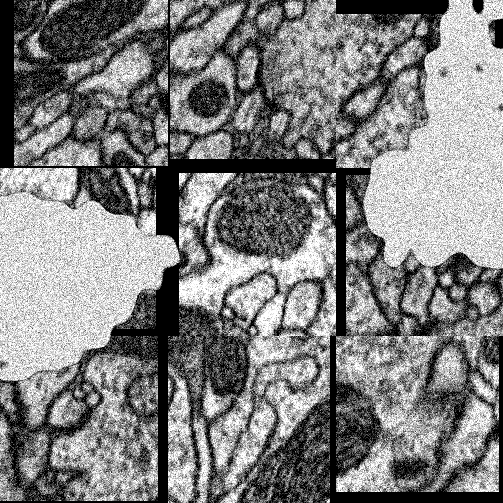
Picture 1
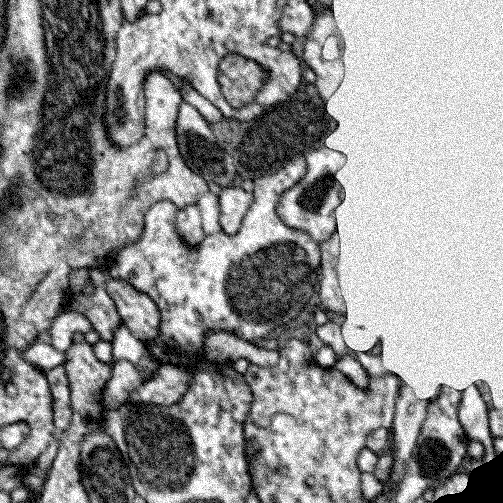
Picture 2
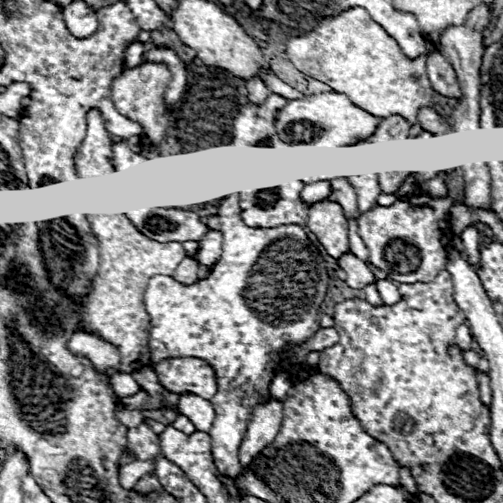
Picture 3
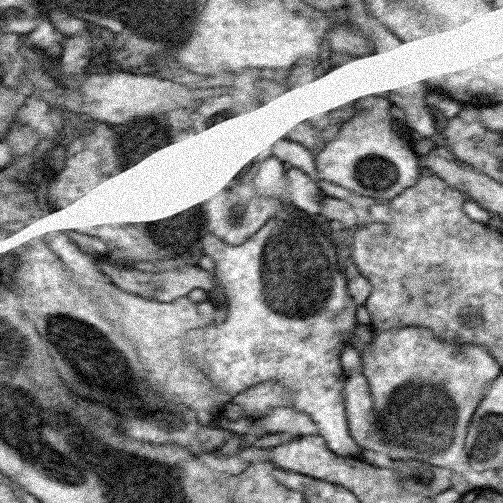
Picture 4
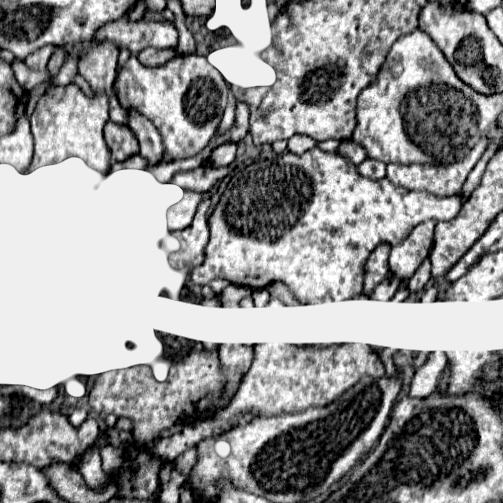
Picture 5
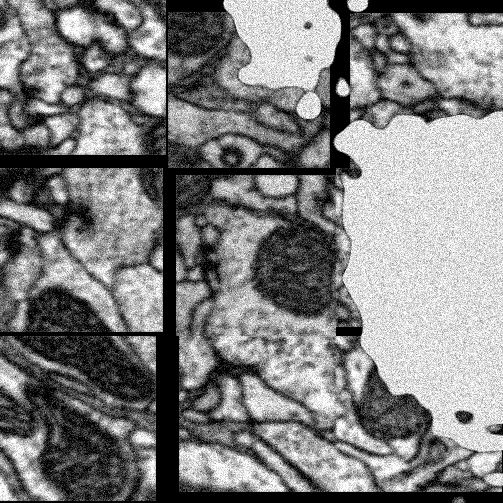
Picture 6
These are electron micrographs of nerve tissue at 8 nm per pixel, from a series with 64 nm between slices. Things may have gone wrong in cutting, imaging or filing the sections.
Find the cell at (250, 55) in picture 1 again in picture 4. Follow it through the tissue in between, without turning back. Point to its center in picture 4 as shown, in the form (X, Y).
(381, 215)

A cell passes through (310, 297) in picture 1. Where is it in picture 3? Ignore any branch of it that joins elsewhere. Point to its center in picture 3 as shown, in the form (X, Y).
(185, 273)

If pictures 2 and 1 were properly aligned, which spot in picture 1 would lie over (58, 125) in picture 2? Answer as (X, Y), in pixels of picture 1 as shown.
(321, 469)

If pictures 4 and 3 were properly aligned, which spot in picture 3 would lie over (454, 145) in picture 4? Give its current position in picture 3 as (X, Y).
(483, 267)

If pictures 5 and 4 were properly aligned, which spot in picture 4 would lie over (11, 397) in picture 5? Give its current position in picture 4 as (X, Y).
(54, 43)

